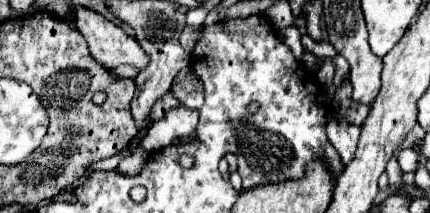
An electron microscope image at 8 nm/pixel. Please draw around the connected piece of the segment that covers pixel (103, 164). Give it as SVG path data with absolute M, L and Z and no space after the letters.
M127 147L124 151L122 151L121 153L119 153L117 155L114 155L113 157L110 157L110 158L102 160L102 161L95 162L88 167L88 171L95 172L95 171L114 169L119 165L119 163L122 159L122 155L123 156L127 155L127 153L129 153L129 151L130 151L130 149L129 149L129 147Z

